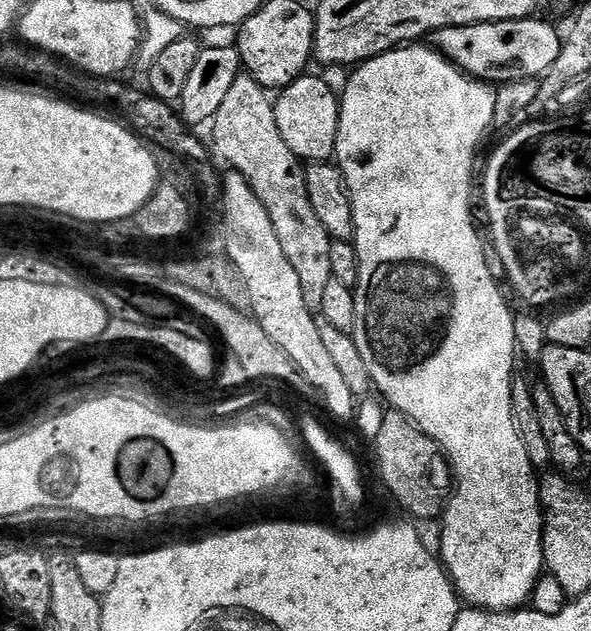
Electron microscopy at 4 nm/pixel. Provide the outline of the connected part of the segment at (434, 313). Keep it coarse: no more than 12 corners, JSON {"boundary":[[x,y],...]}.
{"boundary":[[407,44],[341,90],[353,337],[453,471],[441,561],[528,605],[516,315],[471,219],[494,85]]}

